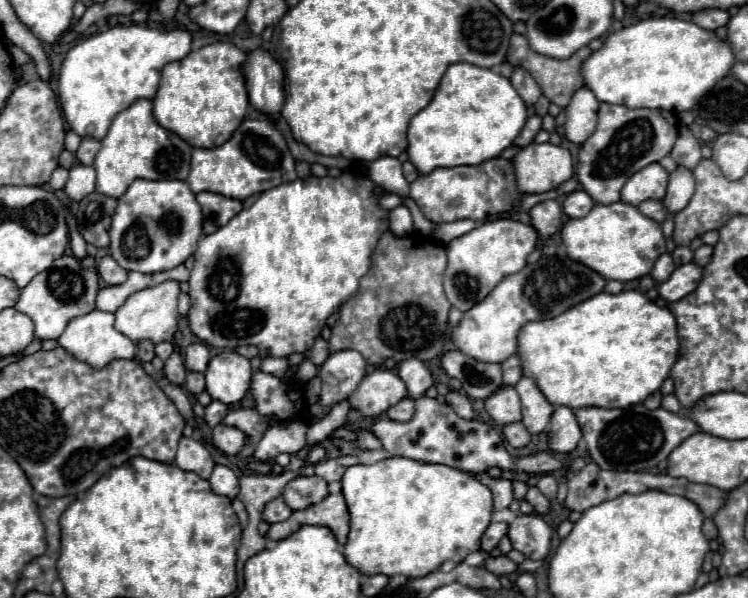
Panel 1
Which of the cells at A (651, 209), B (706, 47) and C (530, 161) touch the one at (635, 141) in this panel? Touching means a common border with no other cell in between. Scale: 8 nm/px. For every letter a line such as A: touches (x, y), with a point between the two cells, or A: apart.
A: apart
B: touches (635, 106)
C: touches (574, 165)

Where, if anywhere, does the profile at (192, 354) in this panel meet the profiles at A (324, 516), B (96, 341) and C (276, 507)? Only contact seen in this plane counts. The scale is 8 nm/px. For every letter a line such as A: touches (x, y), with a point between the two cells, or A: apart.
A: apart
B: apart
C: apart

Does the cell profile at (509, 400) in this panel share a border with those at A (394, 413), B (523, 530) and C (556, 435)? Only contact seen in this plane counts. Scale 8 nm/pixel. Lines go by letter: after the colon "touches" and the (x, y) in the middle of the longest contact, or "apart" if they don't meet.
A: apart
B: apart
C: apart

